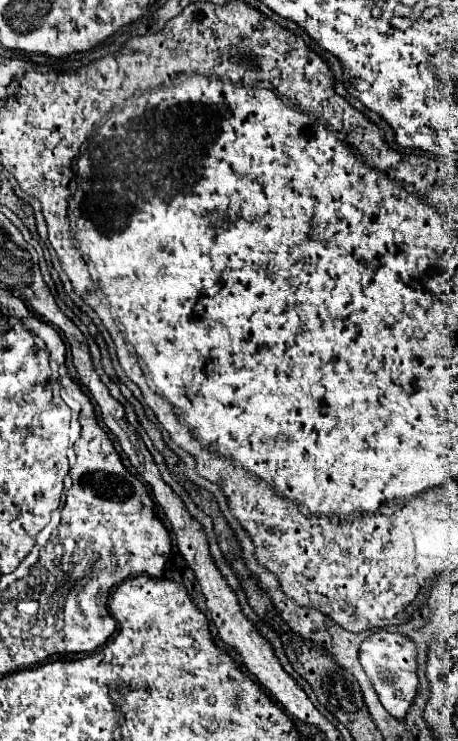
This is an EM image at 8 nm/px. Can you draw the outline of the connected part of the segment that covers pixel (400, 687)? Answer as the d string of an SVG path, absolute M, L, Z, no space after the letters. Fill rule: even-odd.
M388 630L372 632L360 646L360 662L364 666L364 672L372 680L382 706L398 720L406 718L408 710L414 704L416 692L418 692L416 658L418 658L418 650L416 650L414 640L408 638L406 634L398 634L398 632L388 632Z

